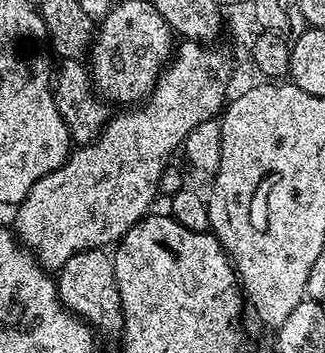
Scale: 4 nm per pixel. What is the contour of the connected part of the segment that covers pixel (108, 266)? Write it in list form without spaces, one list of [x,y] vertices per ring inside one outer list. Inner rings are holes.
[[[105,248],[85,249],[68,263],[64,263],[56,273],[58,297],[63,307],[82,318],[91,329],[102,333],[122,332],[122,304],[120,303],[120,287],[116,287],[114,262]]]

